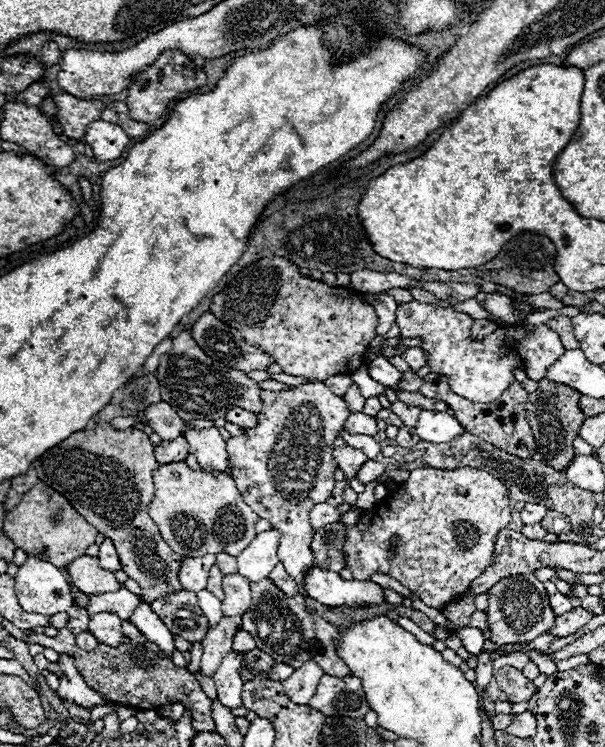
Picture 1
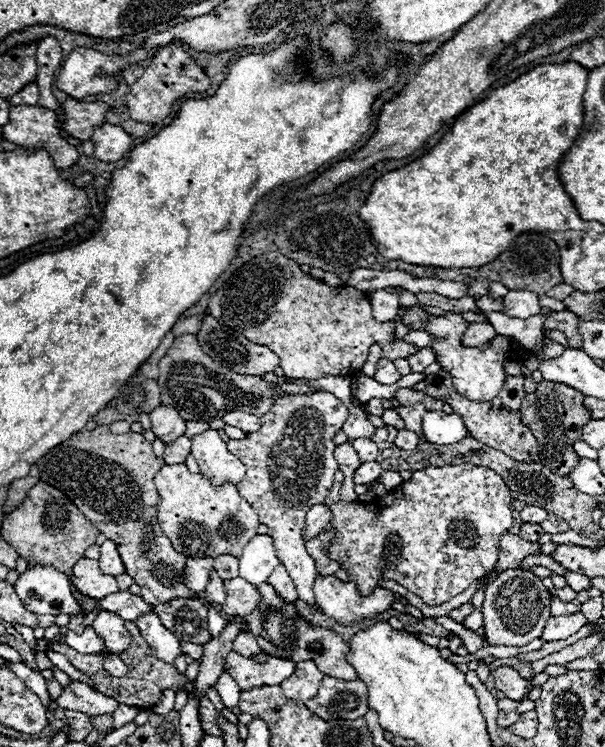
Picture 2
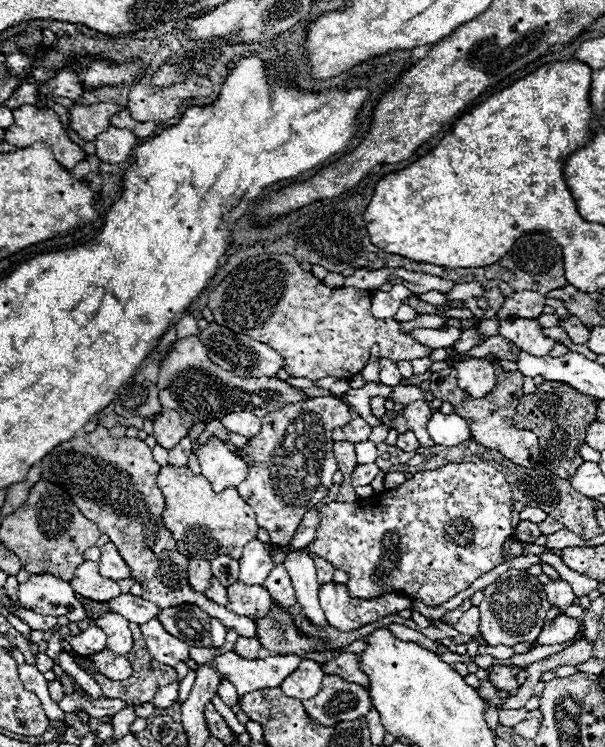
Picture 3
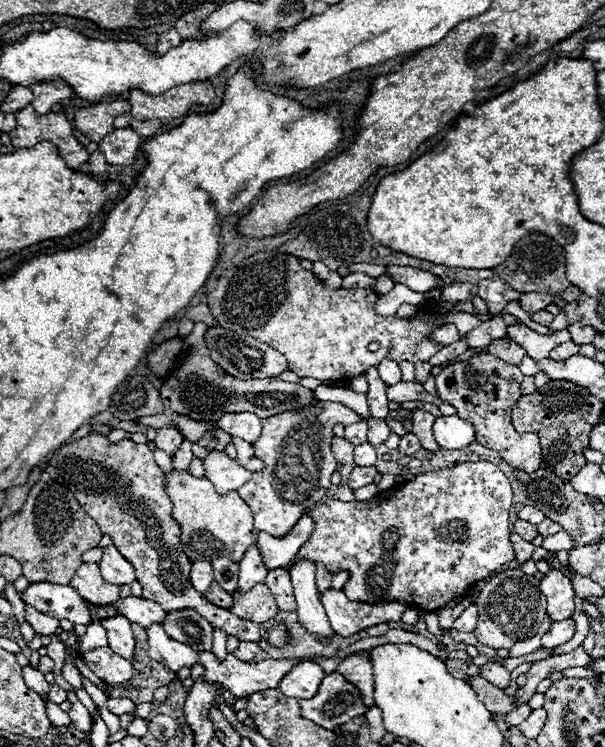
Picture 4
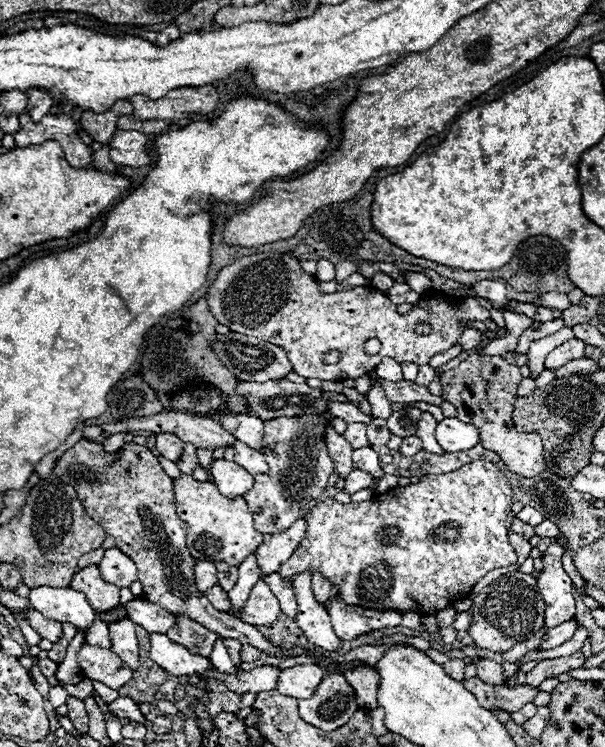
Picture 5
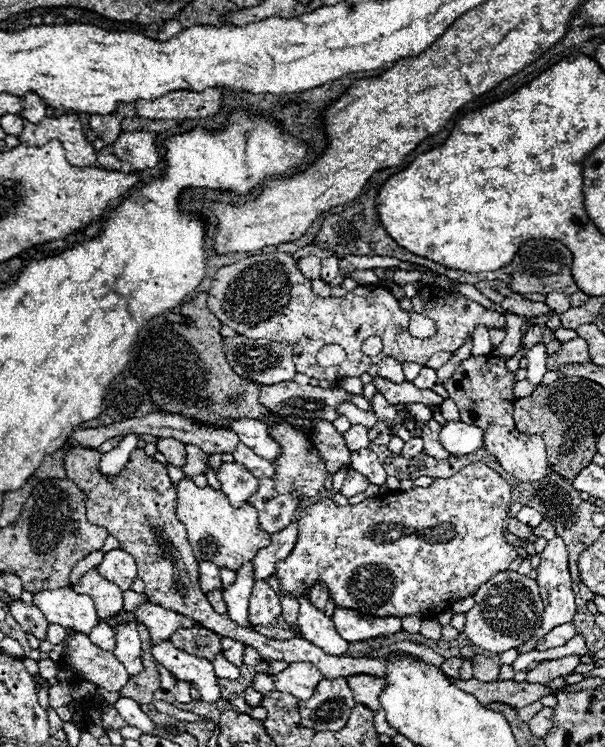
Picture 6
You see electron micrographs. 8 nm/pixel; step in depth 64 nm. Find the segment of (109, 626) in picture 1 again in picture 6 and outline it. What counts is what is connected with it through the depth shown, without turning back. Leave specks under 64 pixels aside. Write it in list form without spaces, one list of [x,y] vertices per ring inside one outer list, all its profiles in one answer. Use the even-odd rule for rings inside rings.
[[[122,624],[116,626],[116,648],[114,656],[124,664],[130,676],[136,676],[142,672],[142,642],[136,630],[136,624]]]

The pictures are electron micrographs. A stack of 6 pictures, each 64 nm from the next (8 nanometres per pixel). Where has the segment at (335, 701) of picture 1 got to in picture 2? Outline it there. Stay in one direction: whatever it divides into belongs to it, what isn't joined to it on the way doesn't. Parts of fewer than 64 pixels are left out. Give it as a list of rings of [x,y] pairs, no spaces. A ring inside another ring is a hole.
[[[324,676],[318,694],[312,700],[306,700],[304,706],[322,720],[356,720],[370,710],[368,688],[362,684],[362,680],[346,682],[340,678]]]

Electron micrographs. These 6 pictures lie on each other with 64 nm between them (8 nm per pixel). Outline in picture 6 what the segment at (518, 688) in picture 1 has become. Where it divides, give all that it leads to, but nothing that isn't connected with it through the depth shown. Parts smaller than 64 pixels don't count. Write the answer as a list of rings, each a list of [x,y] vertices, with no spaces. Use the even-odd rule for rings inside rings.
[[[476,654],[470,662],[472,662],[474,678],[484,680],[484,682],[498,680],[498,670],[500,670],[500,666],[498,666],[492,658],[486,658],[486,656],[482,656],[482,654]]]

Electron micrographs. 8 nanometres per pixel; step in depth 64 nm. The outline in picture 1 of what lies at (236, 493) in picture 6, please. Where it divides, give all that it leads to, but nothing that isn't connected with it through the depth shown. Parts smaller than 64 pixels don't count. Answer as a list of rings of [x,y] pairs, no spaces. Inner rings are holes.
[[[186,428],[182,436],[190,444],[190,454],[196,454],[200,468],[204,468],[206,472],[224,472],[232,476],[226,442],[222,440],[218,428],[206,428],[206,430]]]

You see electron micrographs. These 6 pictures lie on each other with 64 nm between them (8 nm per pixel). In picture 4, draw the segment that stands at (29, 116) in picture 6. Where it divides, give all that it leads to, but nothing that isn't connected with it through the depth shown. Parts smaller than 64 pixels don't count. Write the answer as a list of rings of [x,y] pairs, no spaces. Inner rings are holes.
[[[54,80],[52,84],[34,84],[32,88],[32,102],[30,106],[34,108],[34,112],[38,116],[44,116],[52,110],[54,104],[58,104],[64,98],[72,98],[72,90],[62,82],[62,80]]]

